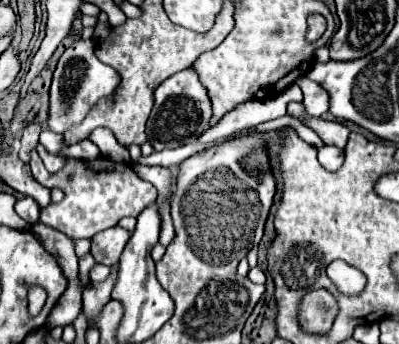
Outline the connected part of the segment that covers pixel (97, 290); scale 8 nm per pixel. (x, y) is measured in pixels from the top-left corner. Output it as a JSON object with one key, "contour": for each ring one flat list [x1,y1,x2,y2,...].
{"contour":[[113,265,111,273,109,273,109,277,105,281,101,281,101,283,89,281,83,287,83,309,85,309,85,315,89,319,89,327,93,327,91,325,93,317,99,315,101,307,111,299,111,289,113,289,113,285,117,281,117,273,119,273,119,265]]}

